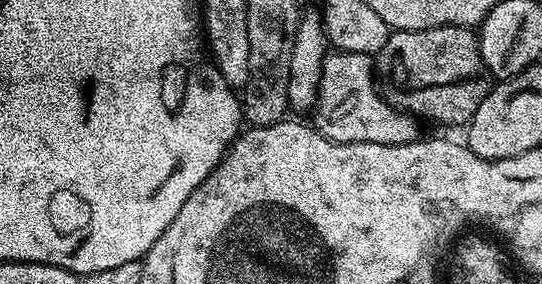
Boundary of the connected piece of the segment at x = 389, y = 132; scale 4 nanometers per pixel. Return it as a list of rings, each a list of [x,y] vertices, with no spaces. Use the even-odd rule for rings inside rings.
[[[332,50],[325,56],[314,115],[316,131],[339,144],[409,144],[418,138],[417,117],[399,112],[384,99],[374,75],[373,57],[357,52]]]

